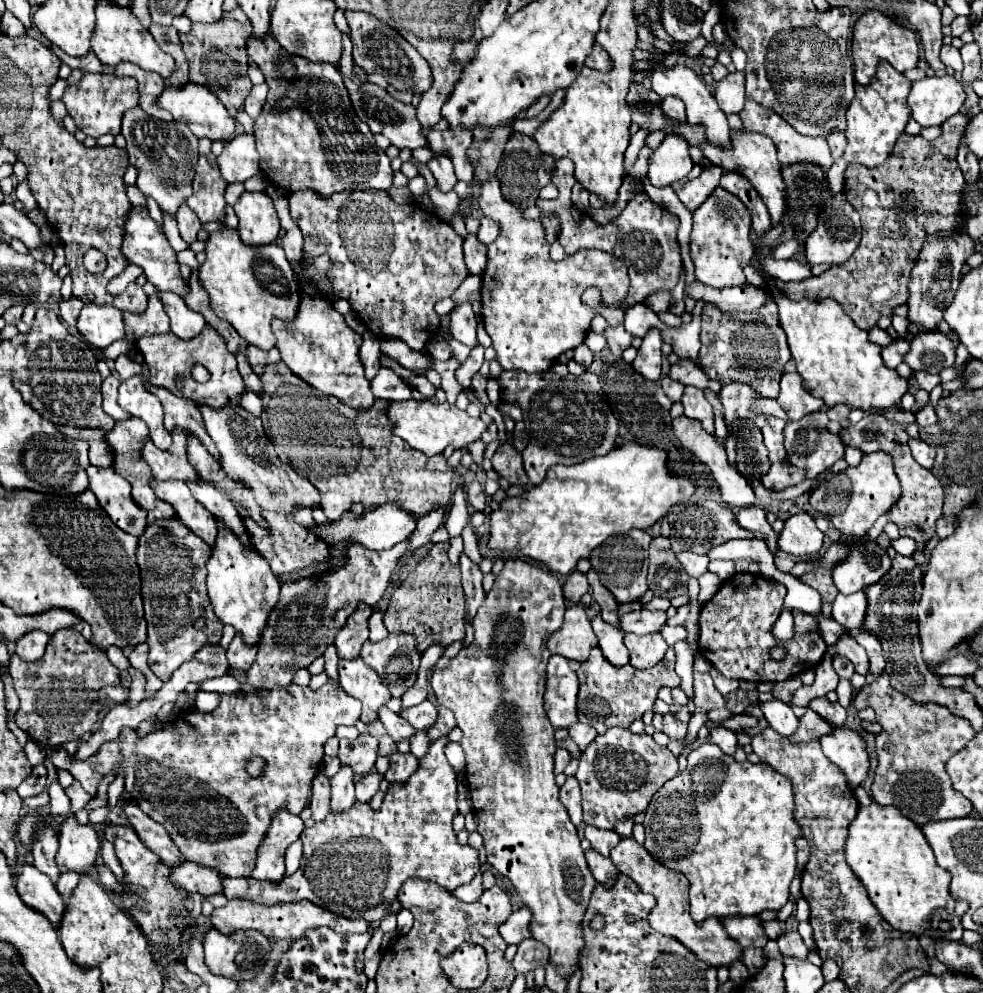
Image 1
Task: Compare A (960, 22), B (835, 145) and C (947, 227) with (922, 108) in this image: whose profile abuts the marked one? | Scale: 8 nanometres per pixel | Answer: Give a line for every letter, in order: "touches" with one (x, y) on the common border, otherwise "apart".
A: apart
B: apart
C: touches (950, 117)

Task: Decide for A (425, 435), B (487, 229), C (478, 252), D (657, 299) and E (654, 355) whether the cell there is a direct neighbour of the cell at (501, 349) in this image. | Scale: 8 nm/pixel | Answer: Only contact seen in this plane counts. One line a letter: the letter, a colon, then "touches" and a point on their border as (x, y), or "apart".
A: apart
B: touches (498, 224)
C: touches (487, 260)
D: apart
E: apart

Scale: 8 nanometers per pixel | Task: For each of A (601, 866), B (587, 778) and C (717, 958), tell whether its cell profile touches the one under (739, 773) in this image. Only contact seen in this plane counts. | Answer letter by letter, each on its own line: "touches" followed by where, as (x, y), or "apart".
A: apart
B: touches (658, 789)
C: touches (687, 881)

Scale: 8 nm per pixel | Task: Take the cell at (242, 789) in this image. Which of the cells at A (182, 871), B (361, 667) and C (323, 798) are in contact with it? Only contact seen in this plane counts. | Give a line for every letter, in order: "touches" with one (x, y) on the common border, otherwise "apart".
A: touches (203, 866)
B: touches (351, 695)
C: touches (310, 786)

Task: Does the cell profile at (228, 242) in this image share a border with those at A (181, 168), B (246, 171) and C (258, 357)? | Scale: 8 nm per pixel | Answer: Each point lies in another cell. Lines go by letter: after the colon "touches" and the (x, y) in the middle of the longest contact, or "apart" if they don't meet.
A: apart
B: apart
C: touches (260, 347)

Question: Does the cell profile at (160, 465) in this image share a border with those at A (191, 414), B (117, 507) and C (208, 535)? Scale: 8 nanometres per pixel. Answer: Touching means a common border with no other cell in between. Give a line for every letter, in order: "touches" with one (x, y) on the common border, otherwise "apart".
A: touches (180, 428)
B: apart
C: touches (168, 479)

